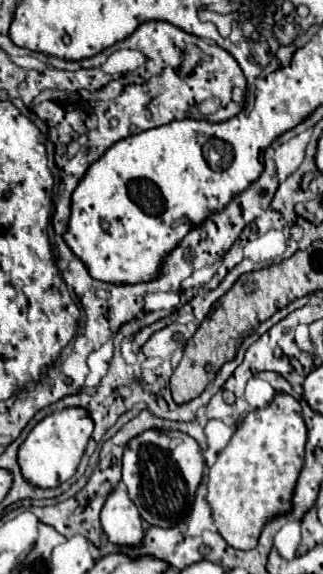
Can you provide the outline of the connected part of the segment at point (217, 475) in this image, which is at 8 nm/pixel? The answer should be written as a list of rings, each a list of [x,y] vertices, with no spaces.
[[[277,392],[269,406],[253,410],[237,424],[229,444],[217,454],[217,462],[207,476],[207,502],[215,526],[225,542],[239,550],[257,546],[259,534],[273,516],[291,510],[291,496],[303,466],[307,428],[301,418],[299,402]]]

